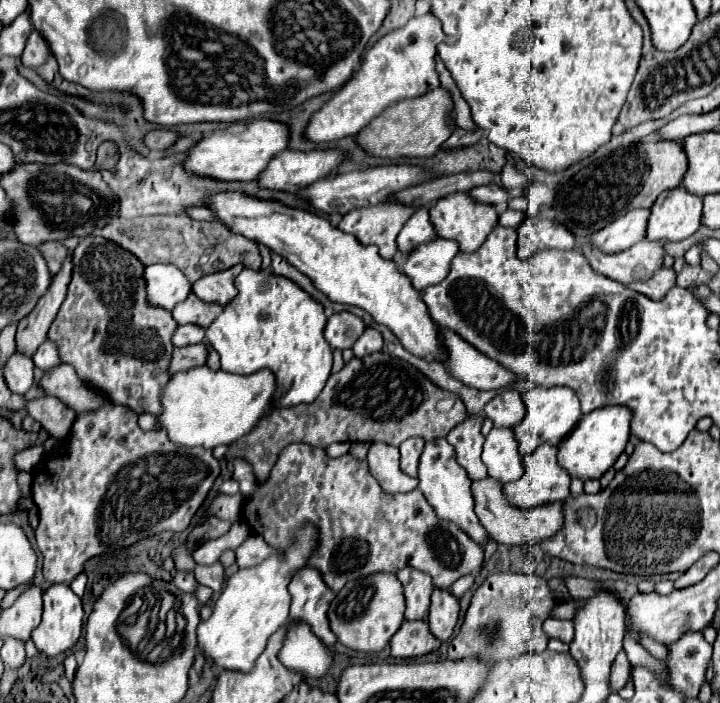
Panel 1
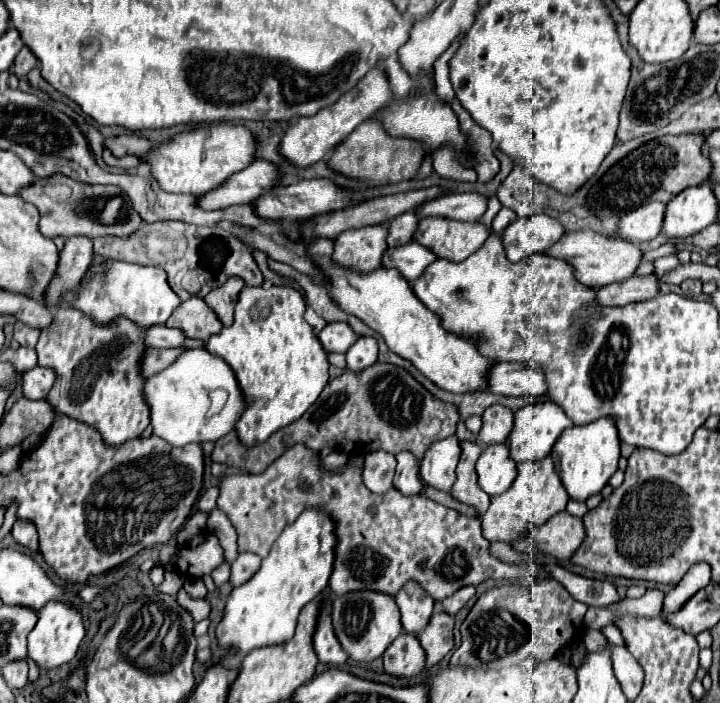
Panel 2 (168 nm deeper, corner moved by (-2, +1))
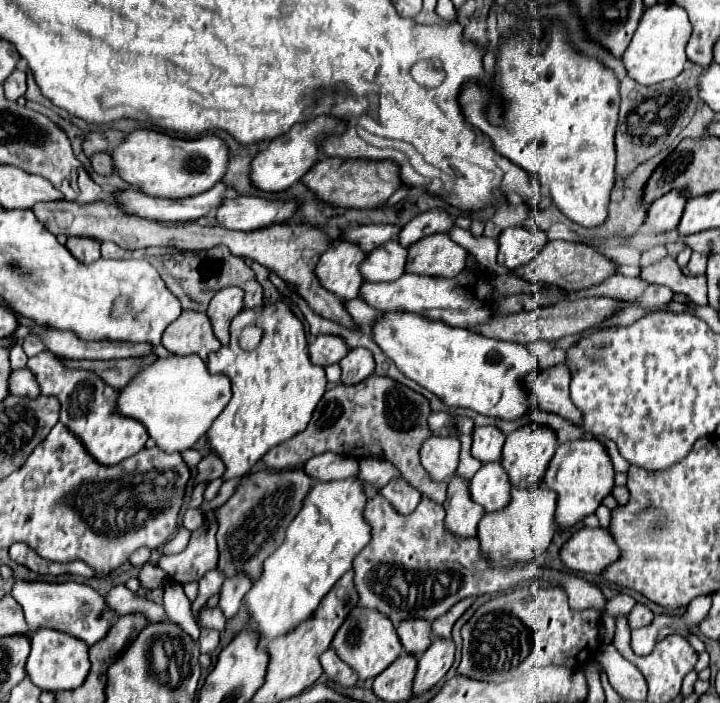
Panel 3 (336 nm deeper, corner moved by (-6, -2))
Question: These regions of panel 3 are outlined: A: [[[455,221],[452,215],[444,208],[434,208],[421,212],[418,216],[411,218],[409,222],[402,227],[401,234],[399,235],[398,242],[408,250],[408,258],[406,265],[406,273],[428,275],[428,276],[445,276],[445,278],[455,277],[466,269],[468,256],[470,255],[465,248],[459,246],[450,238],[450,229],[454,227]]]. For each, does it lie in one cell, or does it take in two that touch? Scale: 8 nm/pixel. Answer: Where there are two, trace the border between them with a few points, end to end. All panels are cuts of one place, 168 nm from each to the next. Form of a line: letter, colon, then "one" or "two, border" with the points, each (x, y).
A: two, border (448, 233), (439, 231), (426, 235), (406, 248)

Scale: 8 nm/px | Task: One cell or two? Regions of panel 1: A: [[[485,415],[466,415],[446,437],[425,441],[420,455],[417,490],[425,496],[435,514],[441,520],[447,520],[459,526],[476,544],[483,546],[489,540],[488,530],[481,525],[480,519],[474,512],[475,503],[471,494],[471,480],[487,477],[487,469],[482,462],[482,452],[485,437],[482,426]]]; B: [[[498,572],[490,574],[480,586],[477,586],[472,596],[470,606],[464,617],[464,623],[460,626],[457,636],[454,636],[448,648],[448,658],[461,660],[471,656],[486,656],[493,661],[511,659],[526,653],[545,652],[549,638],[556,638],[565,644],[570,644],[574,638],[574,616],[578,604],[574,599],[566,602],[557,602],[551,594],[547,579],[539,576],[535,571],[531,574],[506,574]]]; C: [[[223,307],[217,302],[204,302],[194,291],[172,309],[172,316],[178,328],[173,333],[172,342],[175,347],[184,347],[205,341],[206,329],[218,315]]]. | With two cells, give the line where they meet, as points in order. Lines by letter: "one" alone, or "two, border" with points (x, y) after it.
A: two, border (445, 437), (455, 451), (457, 463), (471, 479)
B: two, border (557, 602), (550, 609), (549, 616), (541, 624), (542, 631), (548, 638)
C: two, border (179, 325), (196, 323), (204, 329)

